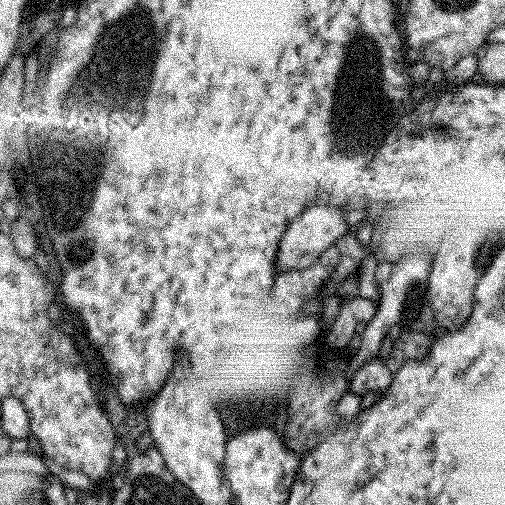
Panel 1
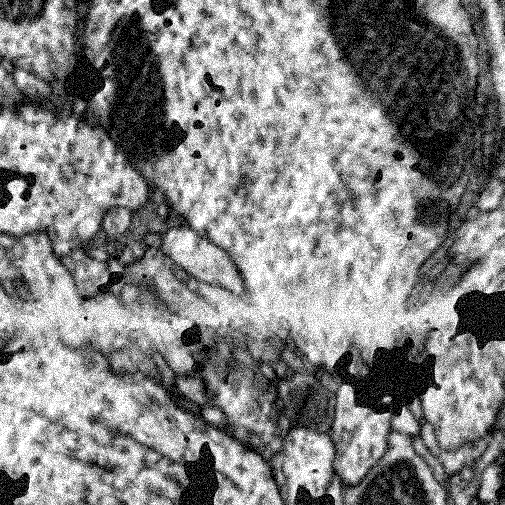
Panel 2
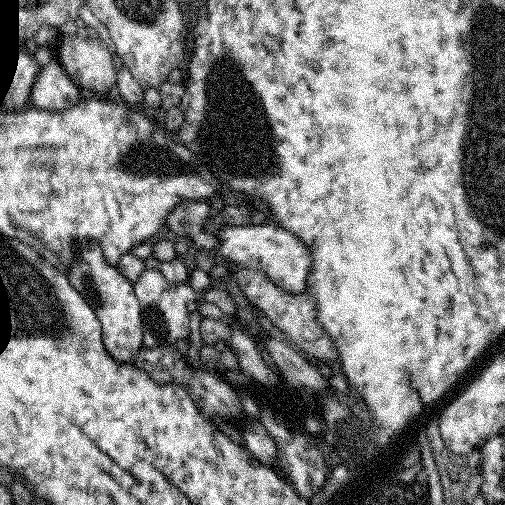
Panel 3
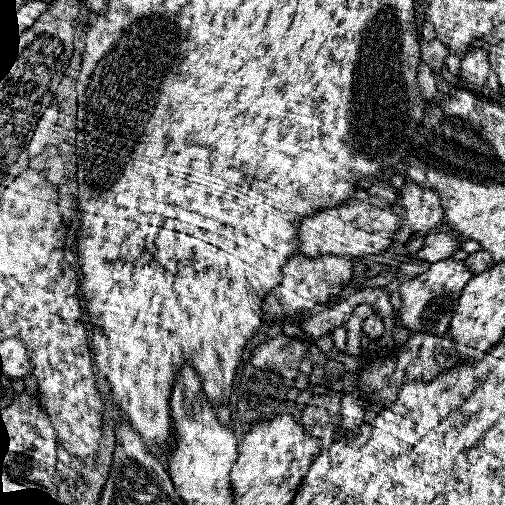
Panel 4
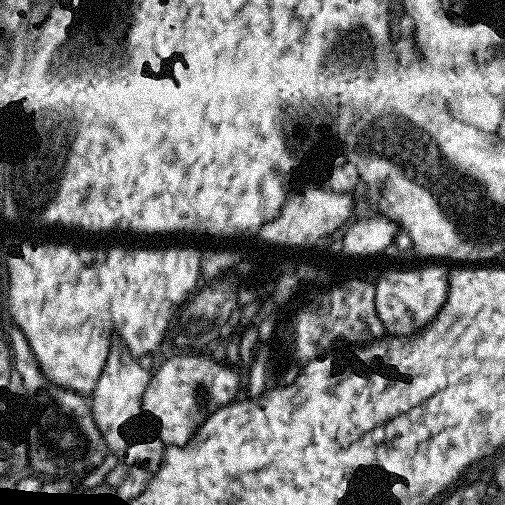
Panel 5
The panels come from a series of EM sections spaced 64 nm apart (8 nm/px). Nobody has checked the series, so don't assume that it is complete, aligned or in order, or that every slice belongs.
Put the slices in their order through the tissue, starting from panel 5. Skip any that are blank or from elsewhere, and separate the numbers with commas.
5, 4, 3, 1, 2

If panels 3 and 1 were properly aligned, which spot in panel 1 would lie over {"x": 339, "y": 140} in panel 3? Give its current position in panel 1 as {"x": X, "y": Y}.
{"x": 273, "y": 135}

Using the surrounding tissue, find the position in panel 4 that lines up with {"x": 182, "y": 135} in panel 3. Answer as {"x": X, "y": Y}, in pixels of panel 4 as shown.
{"x": 424, "y": 104}

